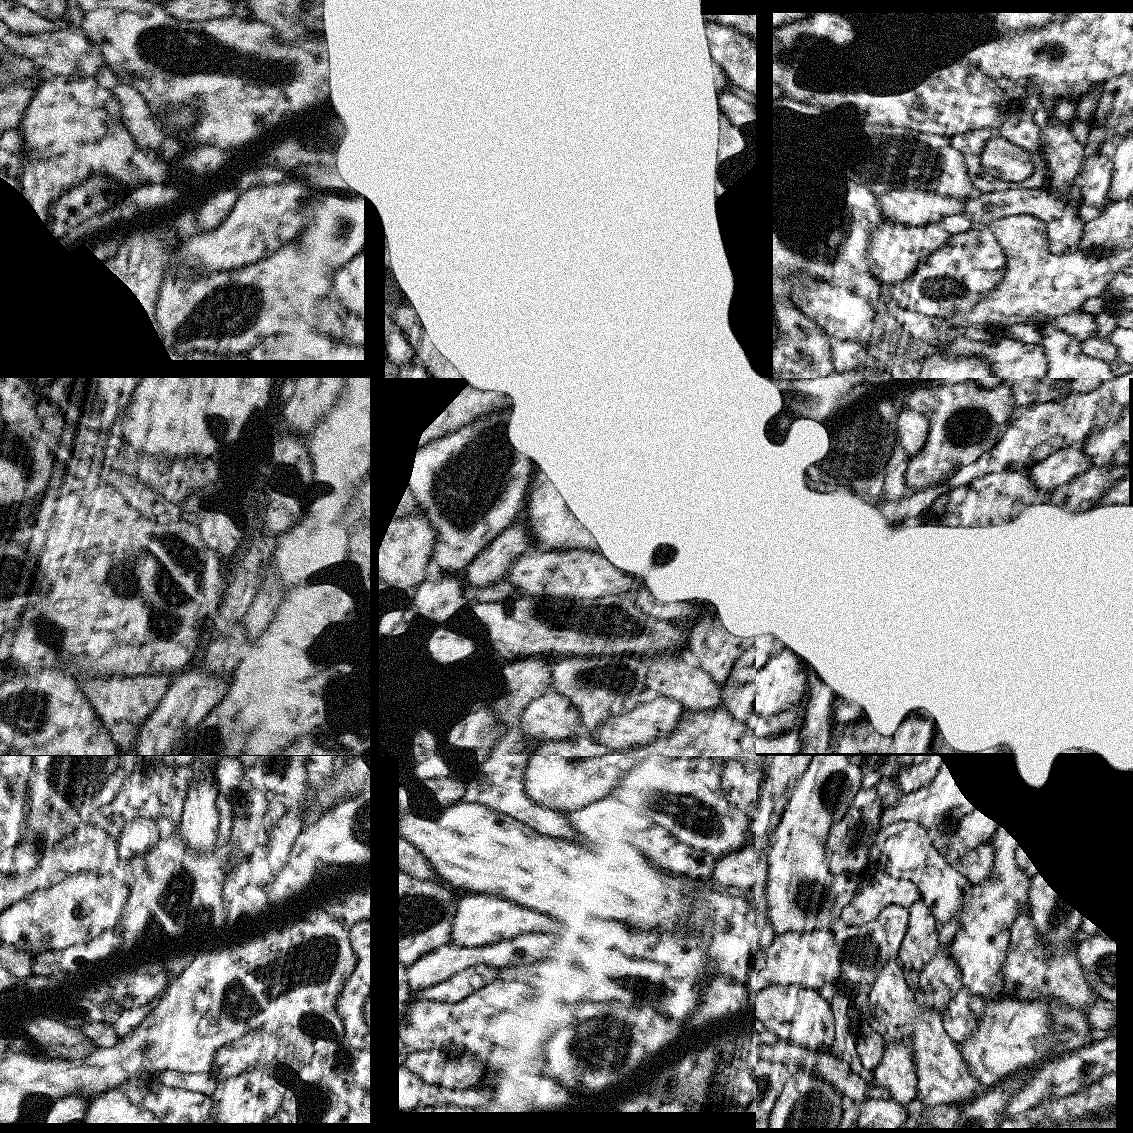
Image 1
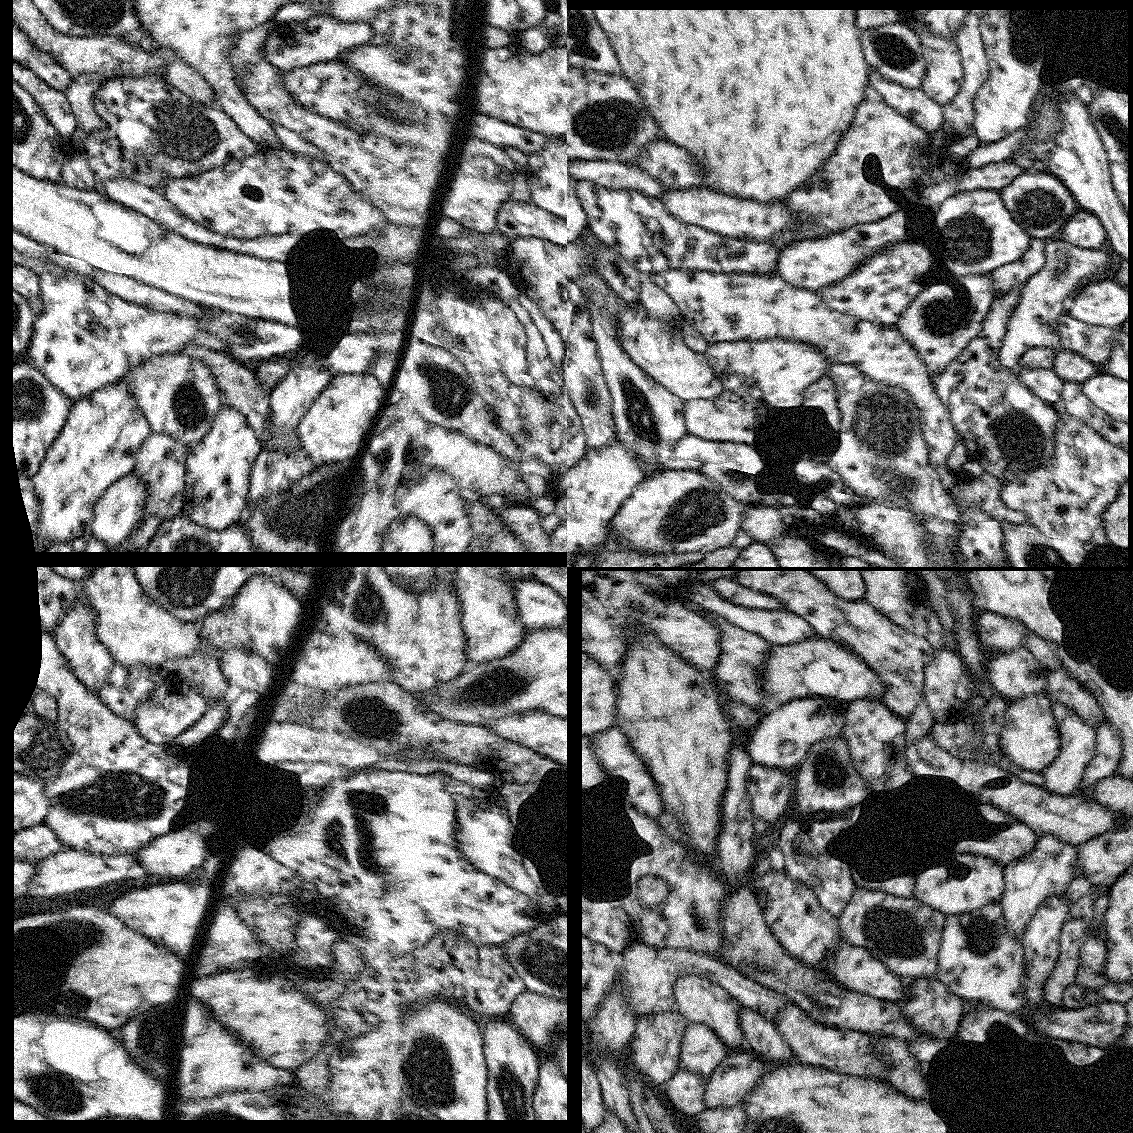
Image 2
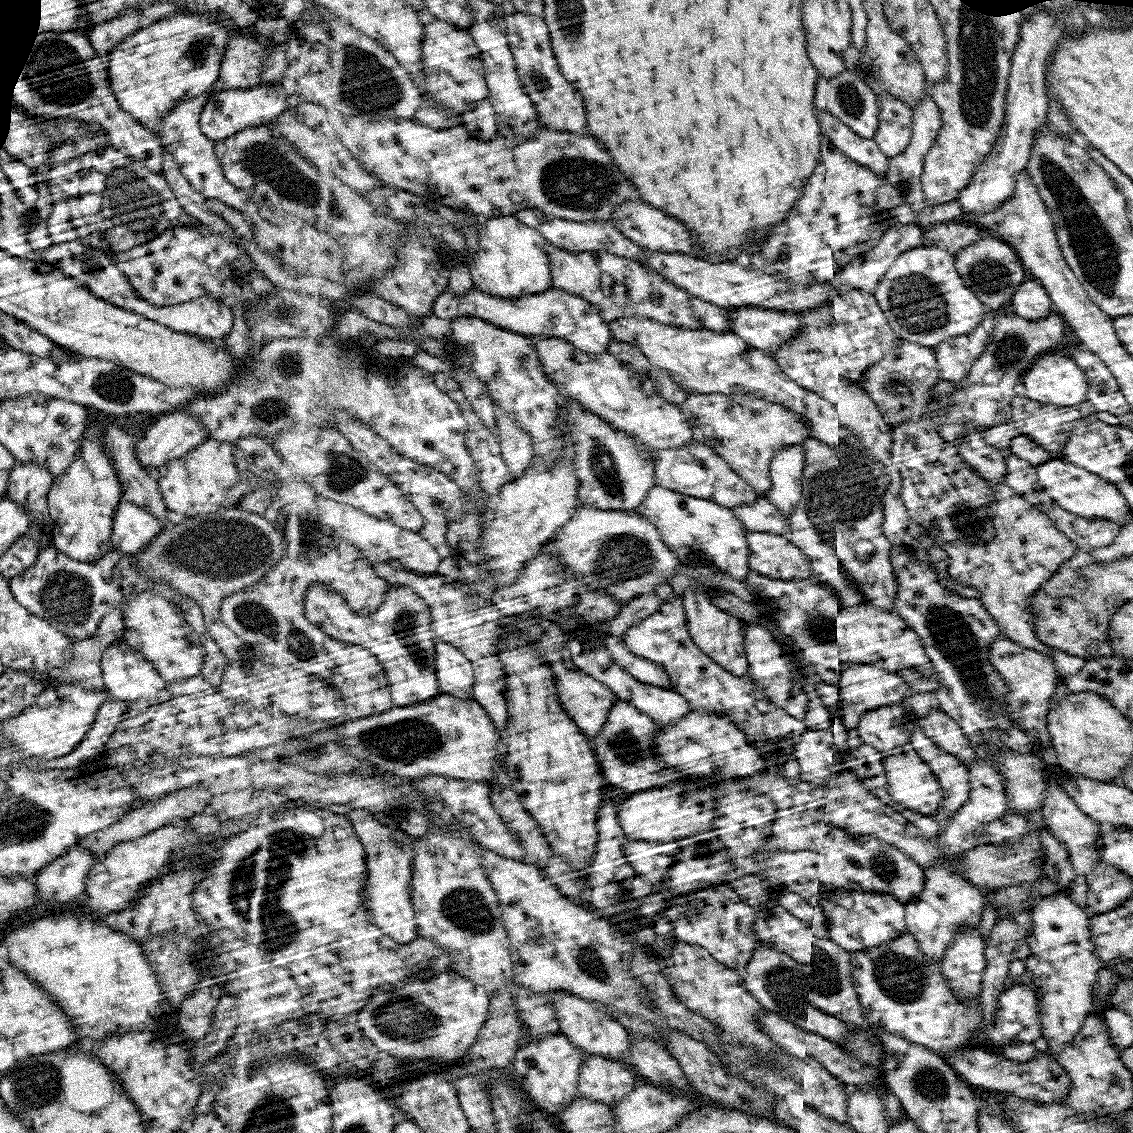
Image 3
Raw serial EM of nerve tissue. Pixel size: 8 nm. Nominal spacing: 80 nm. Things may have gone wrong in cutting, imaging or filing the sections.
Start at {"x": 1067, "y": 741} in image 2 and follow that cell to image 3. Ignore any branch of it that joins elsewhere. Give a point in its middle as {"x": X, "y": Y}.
{"x": 955, "y": 779}

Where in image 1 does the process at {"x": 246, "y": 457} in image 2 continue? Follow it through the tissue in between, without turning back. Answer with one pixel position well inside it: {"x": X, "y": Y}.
{"x": 941, "y": 1072}

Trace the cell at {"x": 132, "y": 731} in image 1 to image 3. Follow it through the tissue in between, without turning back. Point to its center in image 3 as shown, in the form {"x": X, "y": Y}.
{"x": 390, "y": 853}

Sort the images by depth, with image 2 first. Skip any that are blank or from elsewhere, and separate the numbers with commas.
2, 3, 1

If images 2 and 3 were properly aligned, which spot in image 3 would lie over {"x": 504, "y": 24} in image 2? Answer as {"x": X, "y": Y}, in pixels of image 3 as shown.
{"x": 452, "y": 108}

